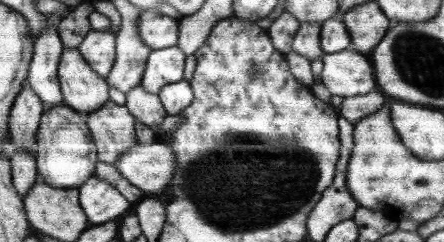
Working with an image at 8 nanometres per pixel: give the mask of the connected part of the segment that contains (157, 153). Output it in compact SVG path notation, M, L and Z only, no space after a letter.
M156 138L150 144L137 144L115 164L120 175L146 195L168 189L177 170L173 149Z

